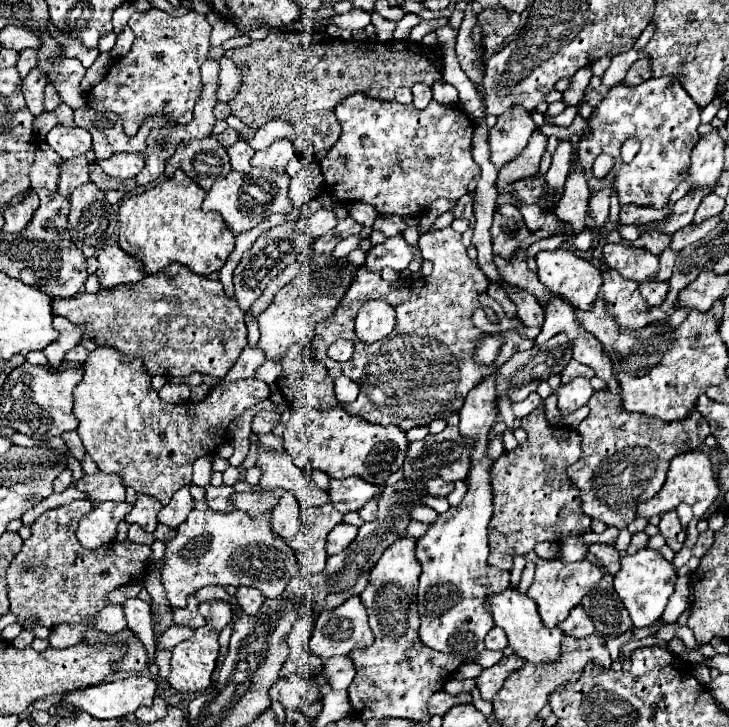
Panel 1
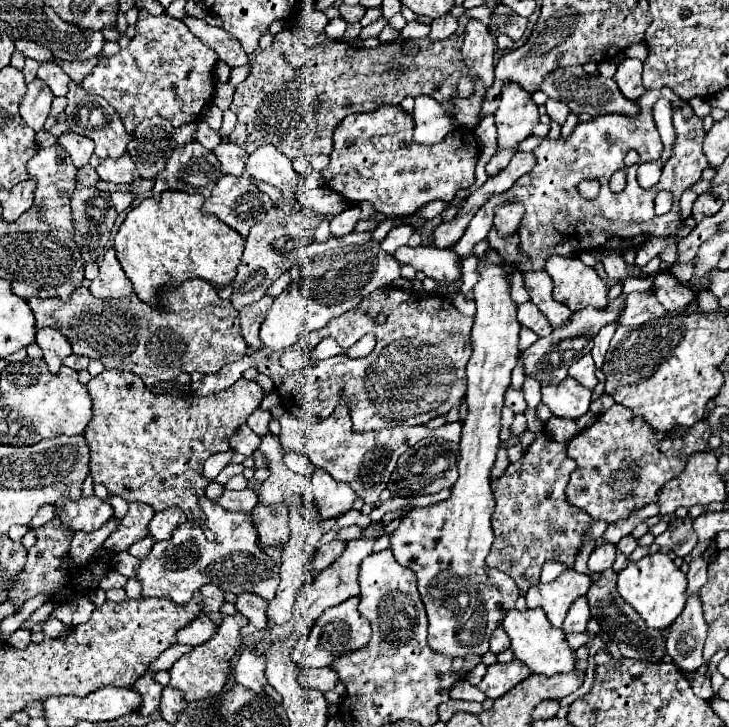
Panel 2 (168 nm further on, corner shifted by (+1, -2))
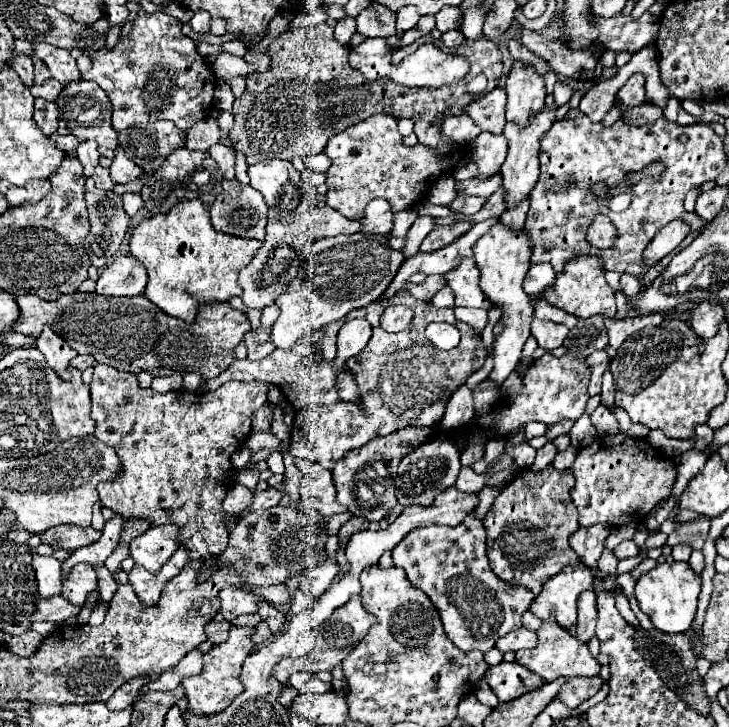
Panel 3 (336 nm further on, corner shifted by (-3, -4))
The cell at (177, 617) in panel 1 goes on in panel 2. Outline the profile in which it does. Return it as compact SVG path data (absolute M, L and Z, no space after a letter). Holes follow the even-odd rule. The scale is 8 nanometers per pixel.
M205 584L201 588L201 594L203 594L203 606L205 606L205 614L213 620L213 622L221 622L221 606L225 604L225 592L215 586L215 584Z

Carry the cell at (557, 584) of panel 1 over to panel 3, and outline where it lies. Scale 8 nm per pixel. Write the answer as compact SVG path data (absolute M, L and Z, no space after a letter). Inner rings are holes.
M583 564L565 568L543 584L543 590L535 596L531 612L541 618L555 618L561 628L571 628L577 620L577 596L591 588L593 570Z

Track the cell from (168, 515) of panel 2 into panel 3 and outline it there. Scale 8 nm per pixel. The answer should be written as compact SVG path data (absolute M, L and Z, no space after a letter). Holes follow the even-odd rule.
M175 524L151 526L145 534L131 540L131 558L149 572L157 572L159 566L171 558L175 548L179 548L179 534L181 530Z

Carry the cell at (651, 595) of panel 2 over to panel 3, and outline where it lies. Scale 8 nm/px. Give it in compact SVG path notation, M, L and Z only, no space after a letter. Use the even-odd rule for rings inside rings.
M659 562L653 570L643 574L635 584L635 596L641 610L651 618L653 626L663 632L685 632L689 630L695 610L697 596L701 592L701 580L687 562Z

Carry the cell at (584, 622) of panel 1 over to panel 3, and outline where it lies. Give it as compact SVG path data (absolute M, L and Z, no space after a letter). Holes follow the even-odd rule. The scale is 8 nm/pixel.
M585 590L579 600L579 618L577 618L577 638L581 642L589 642L595 634L595 620L597 620L597 604L595 604L595 594L593 590Z

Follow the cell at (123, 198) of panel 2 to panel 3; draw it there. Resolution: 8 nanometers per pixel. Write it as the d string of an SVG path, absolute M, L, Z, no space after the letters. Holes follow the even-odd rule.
M123 194L123 208L127 212L127 216L133 216L141 206L143 206L143 200L139 194Z

